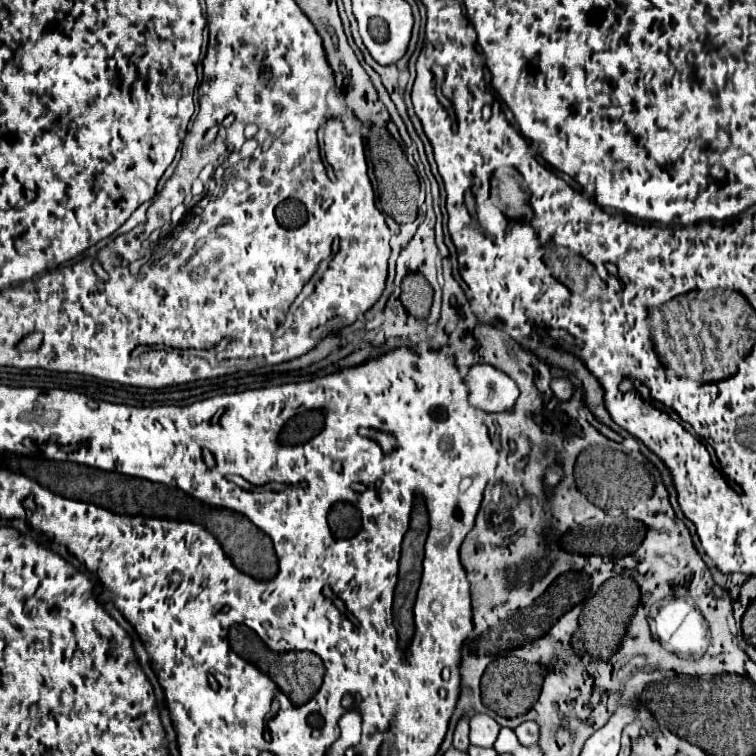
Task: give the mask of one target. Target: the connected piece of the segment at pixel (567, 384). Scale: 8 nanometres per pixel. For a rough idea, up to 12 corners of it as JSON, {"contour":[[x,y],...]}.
{"contour":[[553,378],[555,398],[565,402],[573,396],[573,384],[567,378]]}

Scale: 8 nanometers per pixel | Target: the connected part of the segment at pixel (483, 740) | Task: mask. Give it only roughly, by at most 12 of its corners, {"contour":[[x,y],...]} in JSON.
{"contour":[[489,714],[471,718],[471,744],[491,748],[499,724]]}

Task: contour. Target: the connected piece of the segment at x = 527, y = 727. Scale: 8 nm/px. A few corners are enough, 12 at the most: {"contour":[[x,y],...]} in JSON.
{"contour":[[523,722],[515,732],[523,746],[535,746],[539,726]]}

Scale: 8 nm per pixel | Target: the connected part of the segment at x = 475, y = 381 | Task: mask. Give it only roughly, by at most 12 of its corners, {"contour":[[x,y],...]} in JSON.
{"contour":[[489,364],[467,378],[469,402],[505,412],[519,396],[516,383]]}

